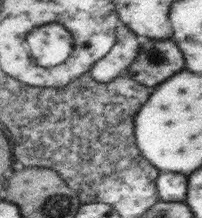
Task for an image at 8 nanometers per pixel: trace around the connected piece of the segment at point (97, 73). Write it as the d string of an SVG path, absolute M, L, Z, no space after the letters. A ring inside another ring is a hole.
M119 27L119 43L115 43L115 47L91 67L91 71L89 71L91 81L109 83L109 81L125 75L127 67L135 61L135 57L139 55L139 49L141 49L141 45L135 41L135 37L137 35L133 31Z

